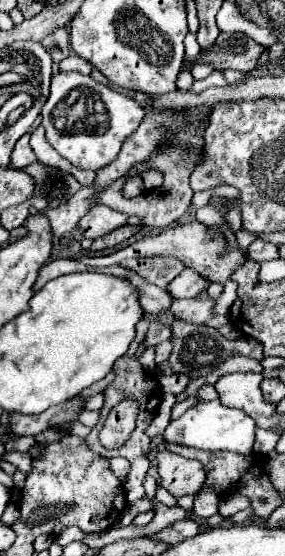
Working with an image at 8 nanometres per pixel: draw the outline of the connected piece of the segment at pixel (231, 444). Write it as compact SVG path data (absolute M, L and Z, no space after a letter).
M219 399L211 403L199 403L187 409L179 419L171 421L165 429L165 441L205 449L205 451L235 451L239 455L251 455L255 443L255 421L241 409L225 407Z

